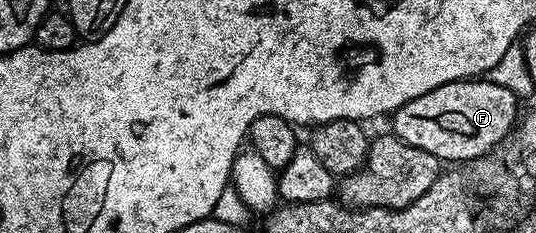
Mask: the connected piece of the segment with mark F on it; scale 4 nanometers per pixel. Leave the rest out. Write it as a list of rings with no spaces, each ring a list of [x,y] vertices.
[[[473,78],[470,80],[455,80],[446,86],[438,86],[432,88],[430,94],[422,94],[415,96],[410,102],[406,102],[406,106],[402,106],[397,112],[391,113],[390,120],[392,120],[392,128],[390,128],[391,135],[396,136],[402,142],[406,142],[410,146],[418,146],[418,150],[426,150],[430,154],[434,154],[441,160],[441,162],[463,162],[466,160],[477,160],[479,156],[484,156],[487,152],[491,152],[503,145],[504,141],[508,139],[510,133],[515,129],[518,123],[518,115],[516,116],[516,105],[518,105],[517,97],[504,86],[495,85],[494,82],[487,78]]]

